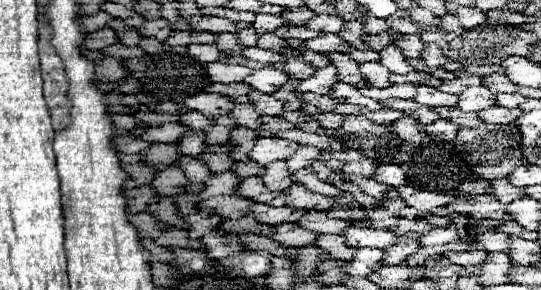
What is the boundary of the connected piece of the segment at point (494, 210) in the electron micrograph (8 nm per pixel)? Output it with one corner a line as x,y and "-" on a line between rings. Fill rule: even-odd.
476,195
476,197
460,197
450,205
450,211
470,215
474,219
512,219
504,205
494,195

